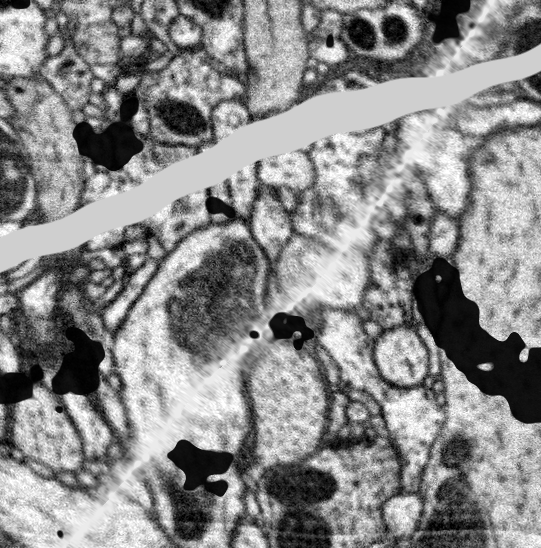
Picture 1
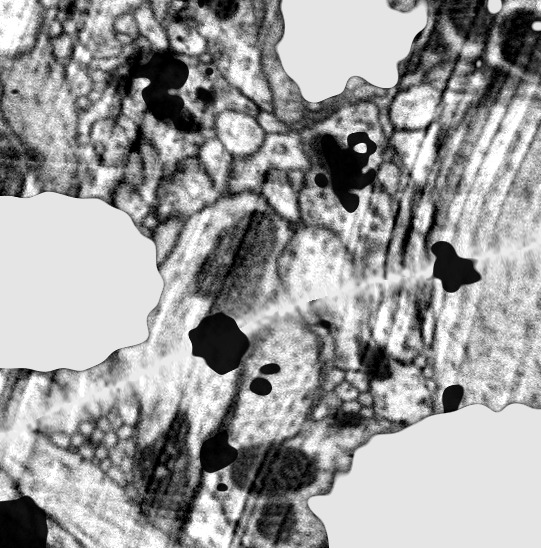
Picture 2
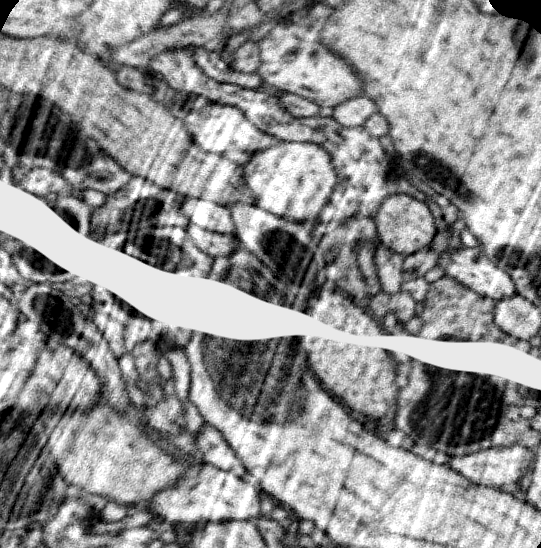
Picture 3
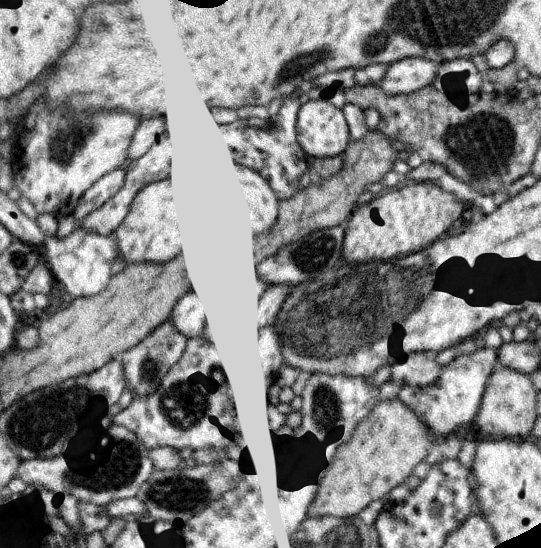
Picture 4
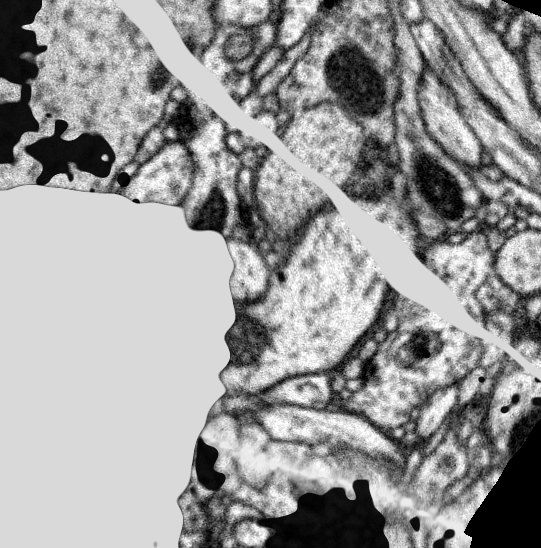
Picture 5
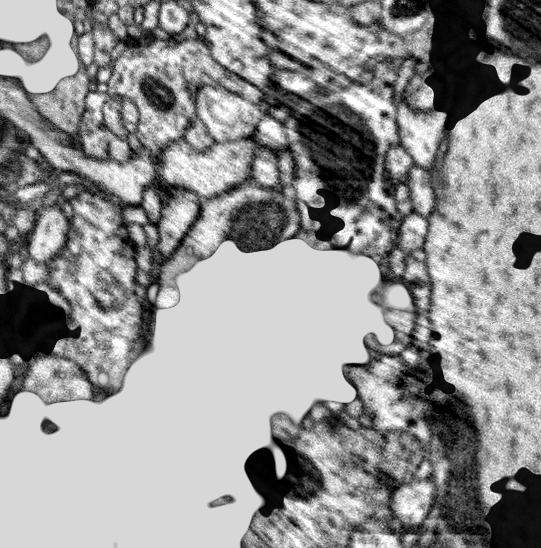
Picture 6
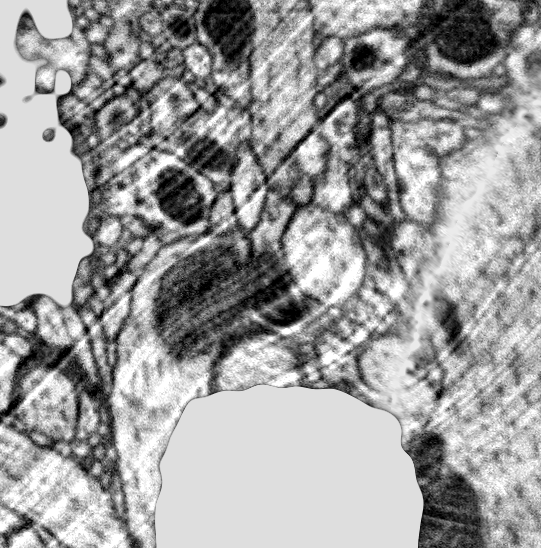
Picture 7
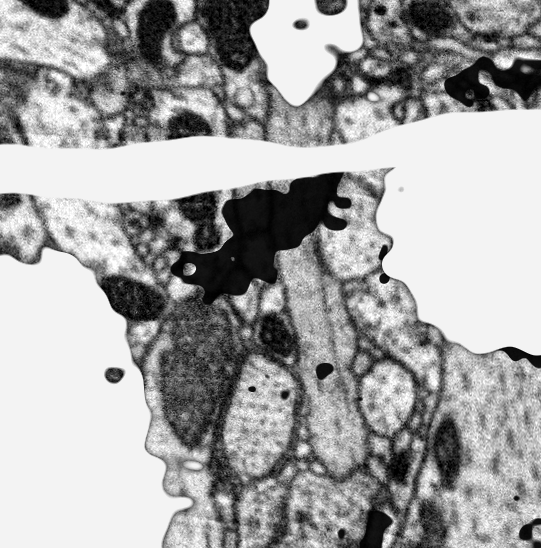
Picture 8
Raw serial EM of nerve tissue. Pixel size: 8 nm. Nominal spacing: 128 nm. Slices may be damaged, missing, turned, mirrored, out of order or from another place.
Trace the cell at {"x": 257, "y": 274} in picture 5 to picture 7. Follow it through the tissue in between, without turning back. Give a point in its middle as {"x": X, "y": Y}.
{"x": 324, "y": 253}

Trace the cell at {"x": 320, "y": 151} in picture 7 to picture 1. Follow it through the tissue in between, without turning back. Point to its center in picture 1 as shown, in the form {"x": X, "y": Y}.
{"x": 282, "y": 167}

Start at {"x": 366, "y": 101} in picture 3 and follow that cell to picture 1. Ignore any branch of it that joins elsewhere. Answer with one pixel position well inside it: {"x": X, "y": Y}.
{"x": 443, "y": 240}

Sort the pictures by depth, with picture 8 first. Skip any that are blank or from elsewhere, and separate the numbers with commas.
8, 4, 3, 7, 1, 2, 6, 5

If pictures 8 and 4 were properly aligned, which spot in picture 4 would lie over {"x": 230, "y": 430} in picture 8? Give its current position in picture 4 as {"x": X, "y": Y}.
{"x": 427, "y": 240}

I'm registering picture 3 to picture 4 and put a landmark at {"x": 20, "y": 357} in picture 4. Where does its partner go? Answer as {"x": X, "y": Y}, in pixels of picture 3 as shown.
{"x": 100, "y": 85}

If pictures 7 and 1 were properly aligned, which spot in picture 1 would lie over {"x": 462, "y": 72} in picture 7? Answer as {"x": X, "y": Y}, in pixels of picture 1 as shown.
{"x": 476, "y": 56}

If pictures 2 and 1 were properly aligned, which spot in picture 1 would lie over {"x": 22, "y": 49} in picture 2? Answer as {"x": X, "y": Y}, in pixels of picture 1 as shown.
{"x": 16, "y": 57}

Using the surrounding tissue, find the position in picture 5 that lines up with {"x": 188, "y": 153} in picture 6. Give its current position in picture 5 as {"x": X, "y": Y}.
{"x": 272, "y": 420}

